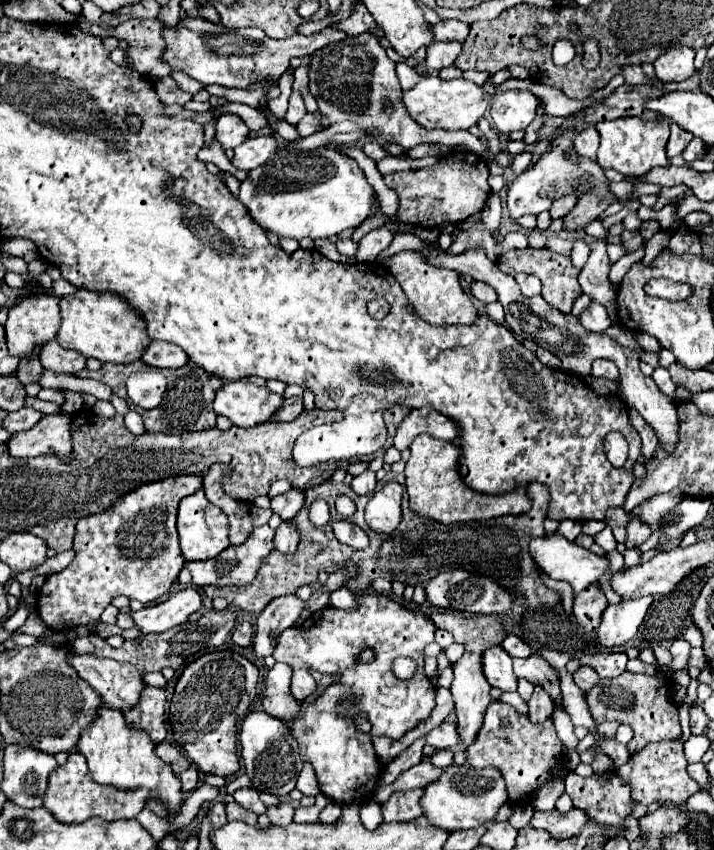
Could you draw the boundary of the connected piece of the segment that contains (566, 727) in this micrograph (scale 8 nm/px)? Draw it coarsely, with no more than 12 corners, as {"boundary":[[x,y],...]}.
{"boundary":[[565,710],[551,716],[561,742],[567,748],[577,746],[573,722]]}

